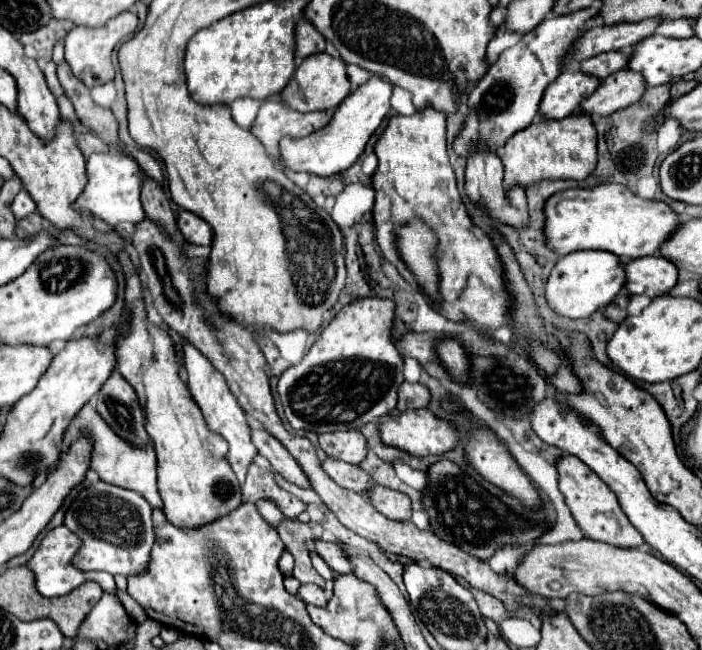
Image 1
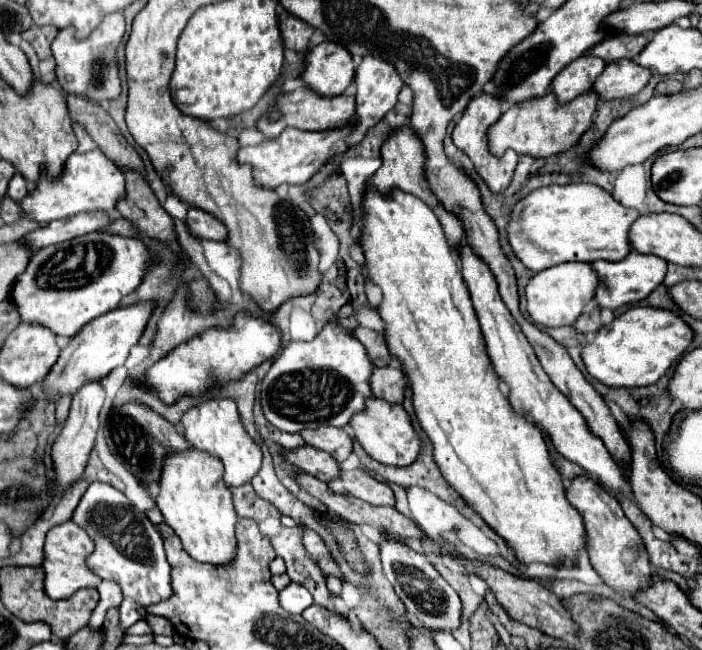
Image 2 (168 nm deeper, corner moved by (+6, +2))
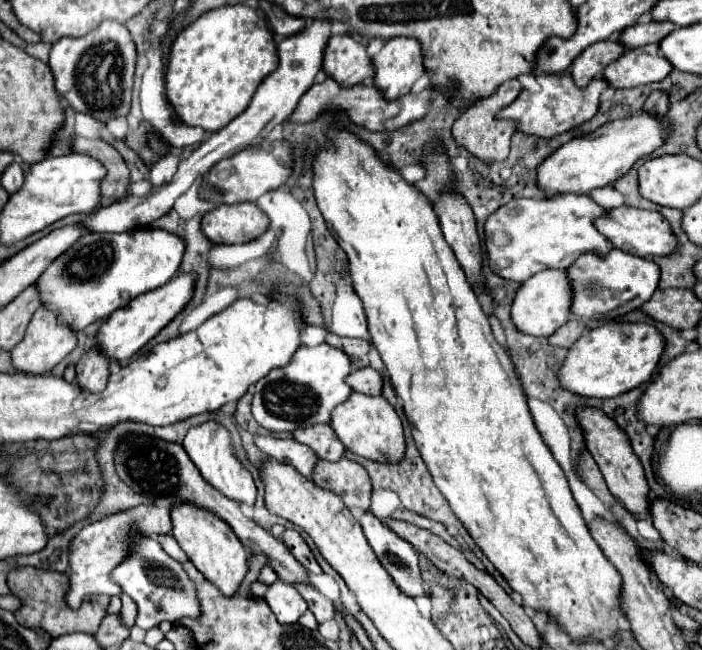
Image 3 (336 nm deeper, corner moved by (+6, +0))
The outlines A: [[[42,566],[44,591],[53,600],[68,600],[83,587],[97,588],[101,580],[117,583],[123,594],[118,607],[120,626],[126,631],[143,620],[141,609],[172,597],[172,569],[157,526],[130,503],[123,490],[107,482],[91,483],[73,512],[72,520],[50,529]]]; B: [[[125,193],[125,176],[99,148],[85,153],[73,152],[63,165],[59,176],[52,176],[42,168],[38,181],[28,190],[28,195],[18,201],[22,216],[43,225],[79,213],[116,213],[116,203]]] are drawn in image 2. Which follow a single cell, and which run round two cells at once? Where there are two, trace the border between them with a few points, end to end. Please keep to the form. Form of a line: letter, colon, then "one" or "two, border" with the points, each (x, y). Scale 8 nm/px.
A: two, border (72, 520), (93, 541), (94, 547), (85, 562), (102, 579)
B: one

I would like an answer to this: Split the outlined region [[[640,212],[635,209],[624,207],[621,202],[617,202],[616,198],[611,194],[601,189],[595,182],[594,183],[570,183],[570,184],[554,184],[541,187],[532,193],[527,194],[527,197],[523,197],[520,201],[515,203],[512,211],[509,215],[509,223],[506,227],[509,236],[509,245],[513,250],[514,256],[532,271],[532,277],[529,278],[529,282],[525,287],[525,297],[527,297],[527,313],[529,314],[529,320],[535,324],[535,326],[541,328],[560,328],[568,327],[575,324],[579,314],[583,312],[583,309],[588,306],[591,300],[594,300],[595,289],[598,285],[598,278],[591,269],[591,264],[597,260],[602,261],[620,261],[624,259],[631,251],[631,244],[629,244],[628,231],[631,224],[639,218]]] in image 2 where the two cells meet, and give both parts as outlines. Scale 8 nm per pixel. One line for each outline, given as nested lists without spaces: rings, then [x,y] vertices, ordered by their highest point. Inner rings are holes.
[[[594,183],[554,184],[541,187],[527,194],[515,203],[509,215],[506,227],[509,245],[514,256],[532,271],[532,274],[547,268],[568,262],[594,263],[602,261],[620,261],[631,251],[628,231],[631,224],[639,218],[640,212],[624,207],[616,198]]]
[[[568,262],[539,271],[529,278],[525,287],[529,320],[541,328],[560,328],[575,324],[579,314],[594,300],[598,278],[591,264]]]

